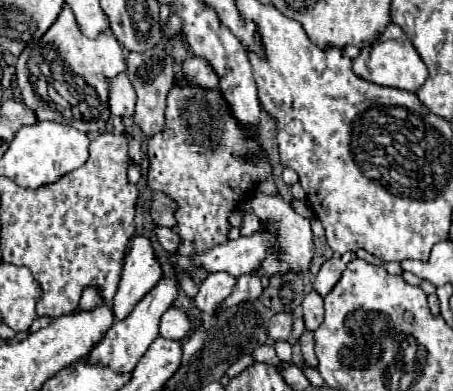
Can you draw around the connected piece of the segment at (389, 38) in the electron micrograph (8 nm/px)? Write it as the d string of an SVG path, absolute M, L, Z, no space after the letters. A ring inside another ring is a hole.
M394 23L387 26L377 44L371 48L369 60L353 60L353 72L359 78L369 80L373 84L399 88L399 90L407 90L407 92L417 92L425 84L425 80L429 76L423 60L419 58L419 54L413 48L413 44L403 34L403 30L399 26L395 26Z

